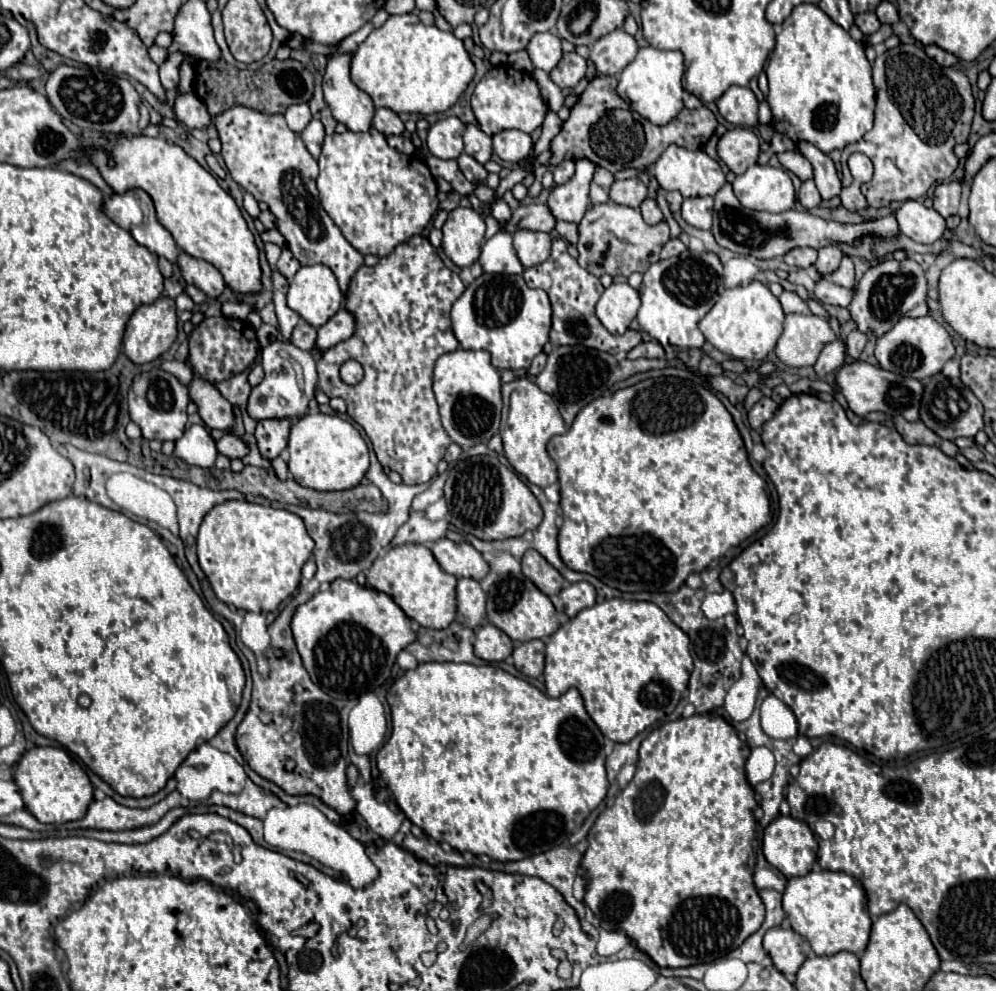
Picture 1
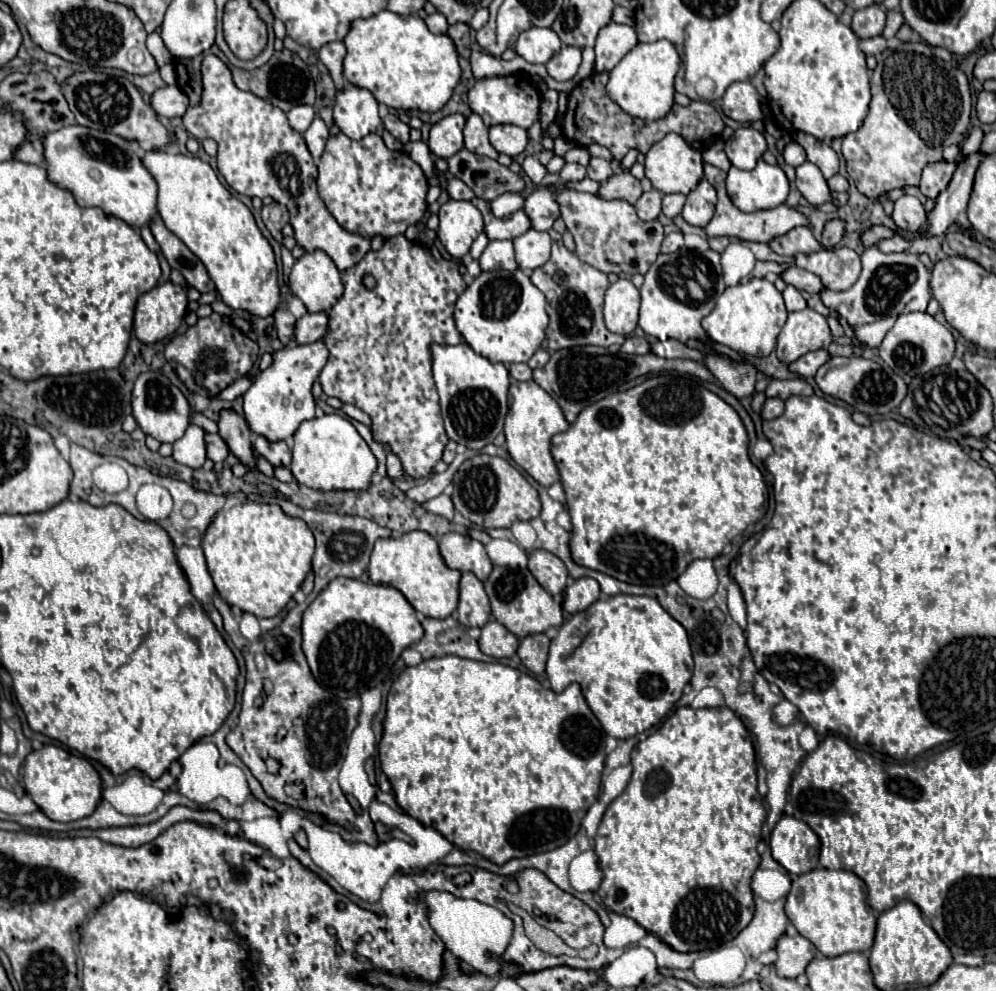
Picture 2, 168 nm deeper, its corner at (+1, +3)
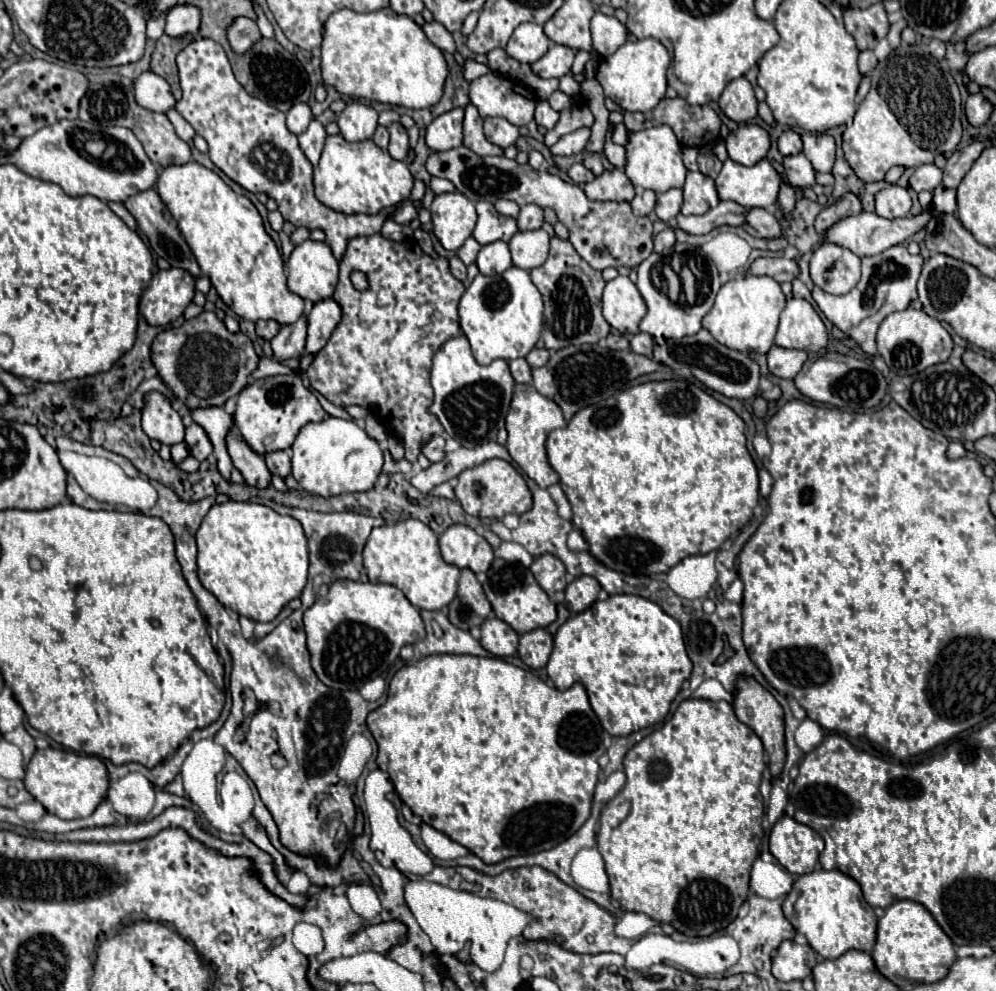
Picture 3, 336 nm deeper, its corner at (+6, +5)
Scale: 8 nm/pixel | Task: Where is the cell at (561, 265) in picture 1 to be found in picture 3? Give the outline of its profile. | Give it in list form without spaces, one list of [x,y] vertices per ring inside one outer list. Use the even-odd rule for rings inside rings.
[[[557,236],[551,238],[549,258],[543,266],[531,270],[531,280],[539,288],[545,302],[545,324],[543,324],[543,342],[547,350],[559,350],[571,344],[599,342],[611,326],[601,314],[601,294],[605,280],[599,270],[591,268],[573,248],[569,240]]]

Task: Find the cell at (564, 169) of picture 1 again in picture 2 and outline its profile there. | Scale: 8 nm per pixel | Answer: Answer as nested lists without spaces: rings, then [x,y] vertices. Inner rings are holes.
[[[564,164],[564,168],[560,170],[562,182],[578,182],[584,176],[586,176],[586,168],[580,164]]]

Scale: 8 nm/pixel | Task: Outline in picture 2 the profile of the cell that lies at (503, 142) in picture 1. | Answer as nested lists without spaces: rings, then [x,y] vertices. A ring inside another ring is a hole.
[[[500,124],[490,128],[490,144],[500,152],[508,156],[518,156],[524,152],[528,144],[528,134],[524,128],[514,126],[514,124]]]

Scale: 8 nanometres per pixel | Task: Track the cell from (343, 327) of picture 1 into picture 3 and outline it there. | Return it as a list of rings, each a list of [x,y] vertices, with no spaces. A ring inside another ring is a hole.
[[[301,318],[299,322],[295,322],[291,326],[281,326],[277,336],[271,340],[275,360],[299,358],[299,354],[305,350],[305,344],[303,344],[305,334],[307,334],[305,318]]]

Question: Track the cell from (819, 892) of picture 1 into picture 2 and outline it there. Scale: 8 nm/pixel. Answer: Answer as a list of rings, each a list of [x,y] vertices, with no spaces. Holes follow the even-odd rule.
[[[814,868],[792,880],[786,896],[786,916],[796,930],[808,938],[824,956],[846,952],[868,952],[874,942],[876,914],[866,906],[862,880],[848,870]]]

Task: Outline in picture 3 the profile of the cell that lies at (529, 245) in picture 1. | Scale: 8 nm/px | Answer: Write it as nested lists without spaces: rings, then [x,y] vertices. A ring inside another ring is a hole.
[[[545,230],[517,232],[509,242],[511,258],[517,268],[533,270],[539,268],[549,254],[549,234]]]

